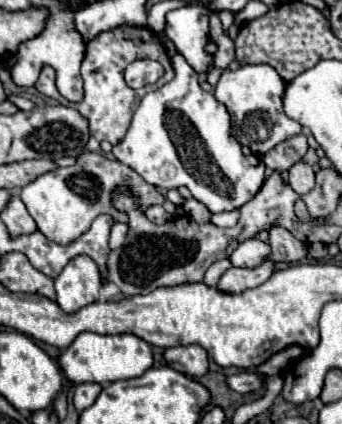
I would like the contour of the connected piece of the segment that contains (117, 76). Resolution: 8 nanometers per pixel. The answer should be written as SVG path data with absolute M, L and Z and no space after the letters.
M121 25L117 29L109 29L109 31L99 33L97 37L93 37L87 43L87 53L85 53L85 59L83 59L83 65L81 65L81 77L83 77L83 83L85 83L85 97L83 97L83 101L71 103L71 101L63 99L63 95L57 91L55 73L53 73L51 65L45 65L45 69L41 69L41 75L39 75L37 83L35 83L35 89L41 95L59 101L65 107L77 109L89 121L91 135L97 141L109 141L111 145L119 145L123 141L127 129L129 129L131 117L133 117L133 113L135 113L141 97L147 91L151 91L151 87L143 87L143 89L131 89L131 87L127 87L127 83L123 79L123 71L125 71L127 63L131 63L135 59L155 59L155 61L159 61L163 65L165 75L153 85L153 89L165 85L167 81L173 79L171 59L169 59L169 53L167 53L161 37L155 31L151 31L149 27Z

